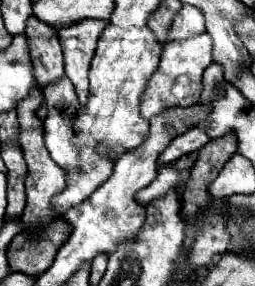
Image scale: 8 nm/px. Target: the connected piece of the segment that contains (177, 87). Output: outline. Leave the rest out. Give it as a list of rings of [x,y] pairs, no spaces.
[[[197,34],[189,40],[175,40],[167,42],[161,52],[161,62],[159,68],[153,72],[153,76],[147,82],[145,92],[141,94],[141,114],[145,118],[155,116],[157,112],[171,108],[171,106],[193,106],[201,98],[201,76],[205,68],[213,62],[211,58],[211,38],[207,34]]]

